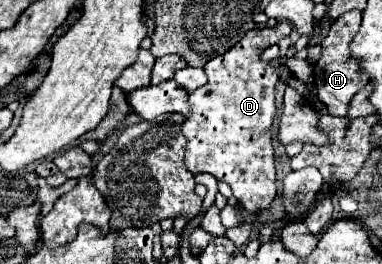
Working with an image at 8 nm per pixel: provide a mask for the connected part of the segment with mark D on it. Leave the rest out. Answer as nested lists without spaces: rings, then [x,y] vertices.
[[[290,23],[248,31],[230,51],[204,65],[208,83],[188,93],[190,115],[182,125],[182,133],[188,139],[186,167],[192,173],[212,173],[216,179],[226,181],[248,213],[266,209],[278,191],[270,133],[276,115],[274,85],[278,73],[270,63],[260,61],[258,55],[288,33]]]

